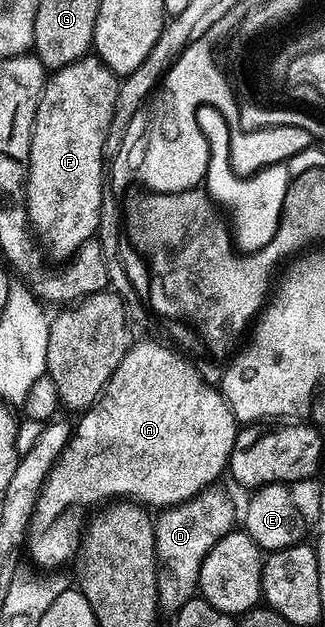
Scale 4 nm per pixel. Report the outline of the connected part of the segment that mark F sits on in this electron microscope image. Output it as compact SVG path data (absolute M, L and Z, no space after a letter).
M85 56L77 60L74 64L63 66L61 70L55 71L45 81L44 95L40 98L40 103L36 109L36 119L34 120L34 128L32 129L32 143L30 144L30 160L28 161L28 177L26 179L26 209L28 211L28 220L31 229L53 250L56 254L64 254L63 256L71 256L76 253L76 250L84 241L90 241L100 229L100 209L106 200L106 155L104 152L104 141L106 140L106 132L110 126L114 112L114 104L118 96L118 88L120 82L118 75L112 71L101 60L95 56Z

